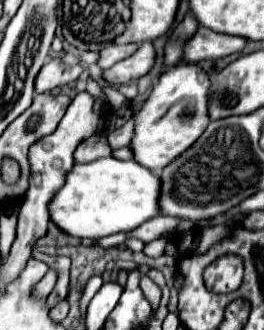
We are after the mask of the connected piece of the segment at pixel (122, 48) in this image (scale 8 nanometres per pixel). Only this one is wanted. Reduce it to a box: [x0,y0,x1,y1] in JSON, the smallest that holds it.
[97,43,137,69]

